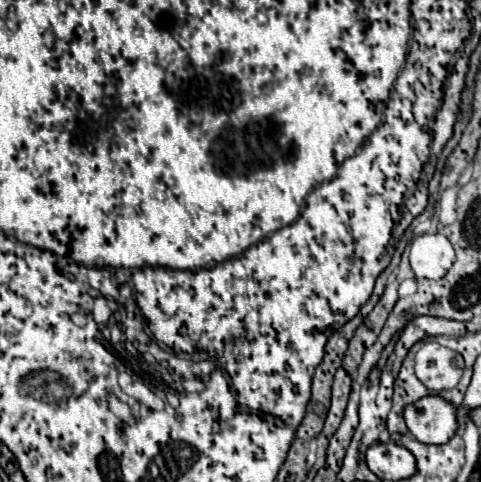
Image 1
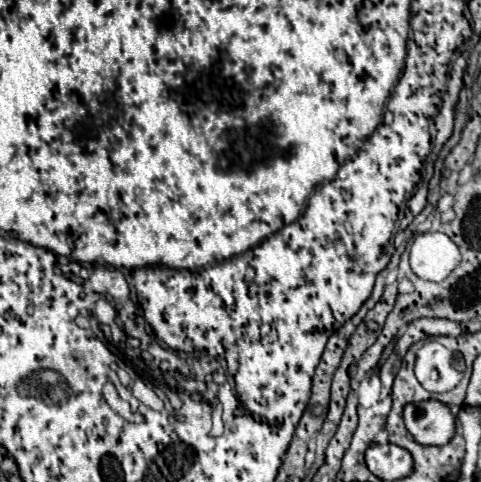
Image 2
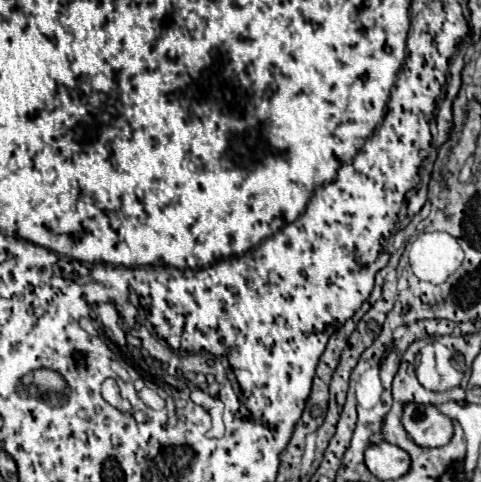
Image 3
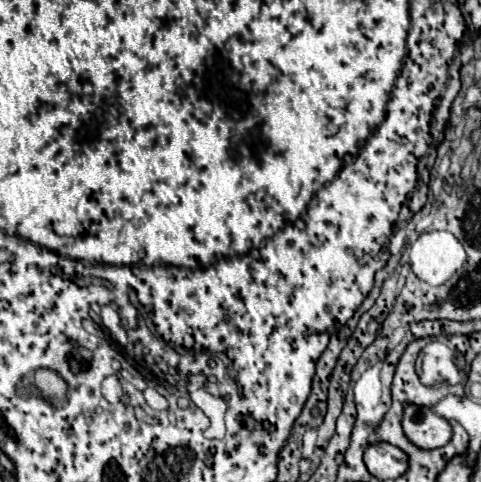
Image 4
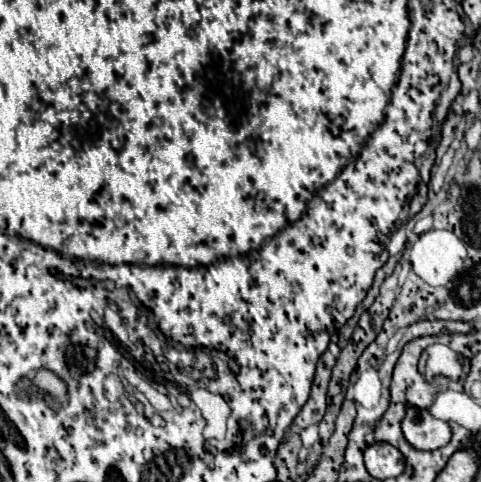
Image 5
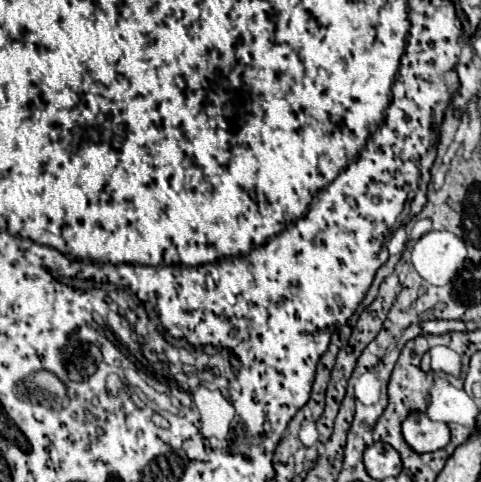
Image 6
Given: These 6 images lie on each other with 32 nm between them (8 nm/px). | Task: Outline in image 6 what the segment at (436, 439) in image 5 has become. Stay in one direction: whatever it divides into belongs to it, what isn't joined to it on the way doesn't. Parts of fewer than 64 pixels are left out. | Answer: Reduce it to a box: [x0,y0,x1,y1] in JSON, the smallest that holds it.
[402,412,450,452]

